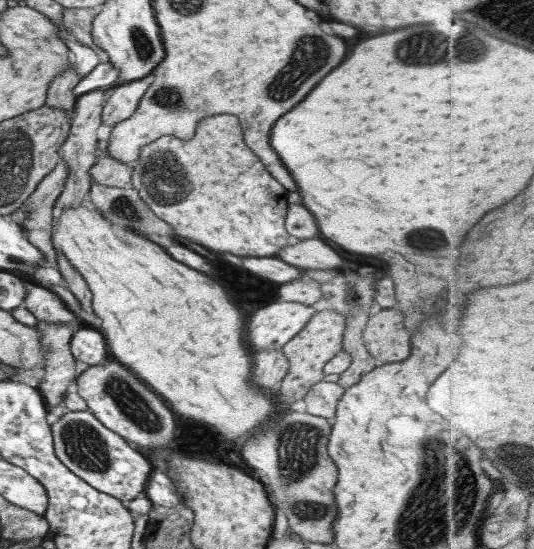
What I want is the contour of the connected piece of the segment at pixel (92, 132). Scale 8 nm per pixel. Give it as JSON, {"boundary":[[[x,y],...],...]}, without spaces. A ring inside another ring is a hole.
{"boundary":[[[111,86],[100,87],[96,90],[81,94],[73,104],[71,125],[64,142],[60,145],[58,154],[60,159],[67,164],[69,170],[66,183],[61,194],[56,198],[53,212],[59,214],[62,209],[74,209],[74,206],[84,204],[87,201],[91,180],[88,169],[97,161],[99,153],[98,141],[96,140],[96,128],[101,124],[101,110],[105,103],[104,96]]]}

